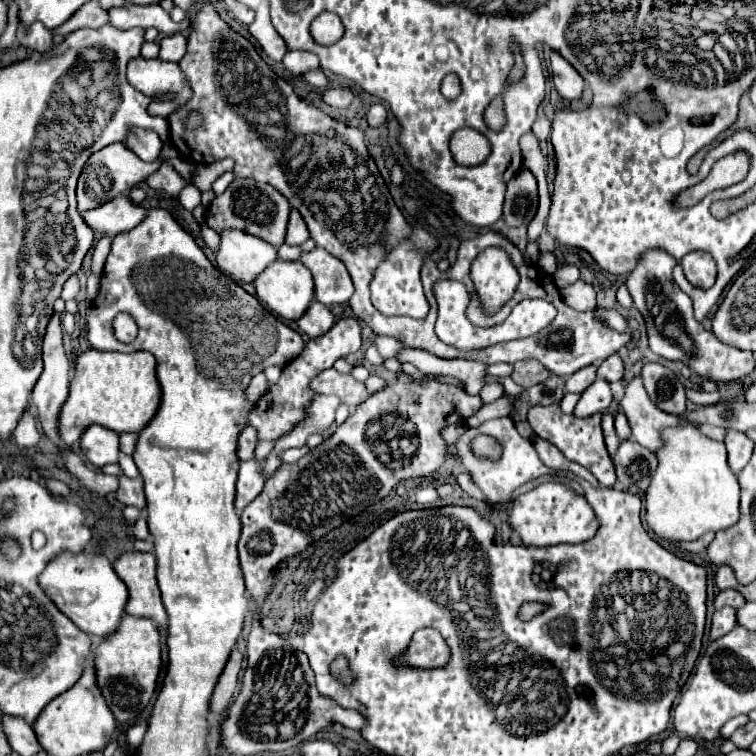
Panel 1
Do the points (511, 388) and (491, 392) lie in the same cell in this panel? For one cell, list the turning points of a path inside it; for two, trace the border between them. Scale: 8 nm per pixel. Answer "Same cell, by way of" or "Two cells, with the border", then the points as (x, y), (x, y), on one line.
Two cells, with the border (485, 384), (488, 385), (490, 383), (499, 383), (503, 387), (503, 392)

